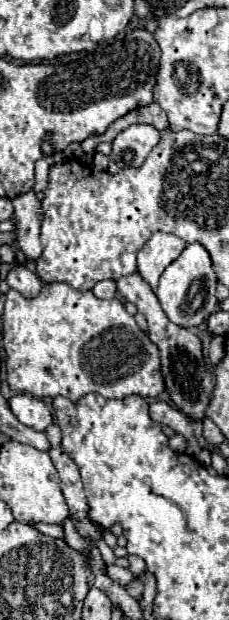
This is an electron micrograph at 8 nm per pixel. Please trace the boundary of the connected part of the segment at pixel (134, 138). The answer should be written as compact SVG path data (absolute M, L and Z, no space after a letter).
M134 124L122 130L112 142L112 158L120 168L140 166L160 142L160 132L150 124Z

